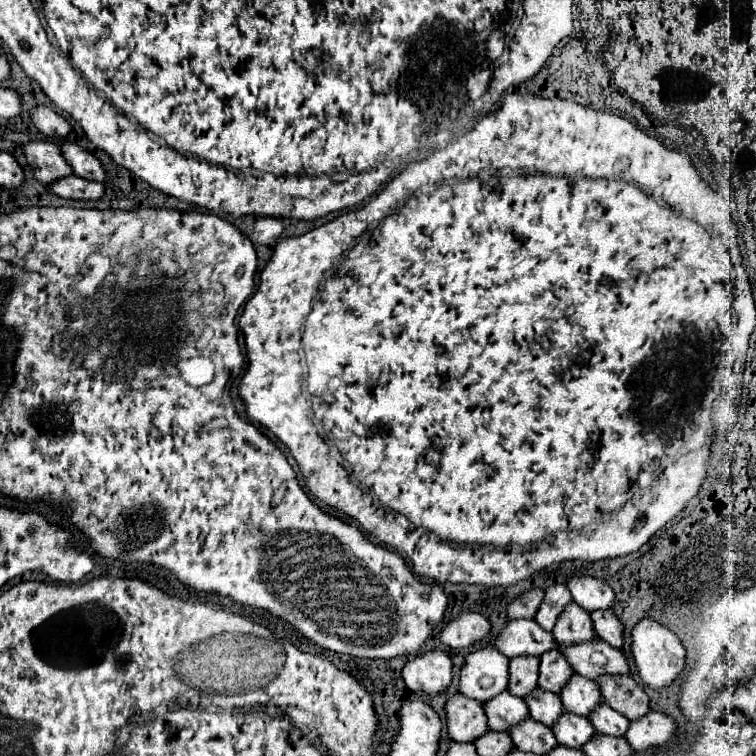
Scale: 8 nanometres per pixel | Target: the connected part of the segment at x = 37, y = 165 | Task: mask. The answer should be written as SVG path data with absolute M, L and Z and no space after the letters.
M27 142L23 146L23 154L27 164L33 168L35 178L41 184L51 184L63 176L69 176L73 170L67 162L63 162L61 150L53 142Z

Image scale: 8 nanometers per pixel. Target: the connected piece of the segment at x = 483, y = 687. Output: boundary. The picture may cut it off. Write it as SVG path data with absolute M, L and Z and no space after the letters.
M485 646L463 658L459 672L459 692L483 702L491 700L507 688L509 680L509 658L503 656L497 648Z

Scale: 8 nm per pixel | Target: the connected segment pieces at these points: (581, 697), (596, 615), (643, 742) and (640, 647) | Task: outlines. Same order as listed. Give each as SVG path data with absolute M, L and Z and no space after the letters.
M575 674L571 676L571 680L567 680L563 690L559 692L559 698L567 712L589 716L589 712L601 702L601 692L595 680Z
M611 608L591 612L591 620L593 620L595 634L601 640L609 642L615 648L621 648L623 646L623 624L617 620L617 616L613 614Z
M651 710L649 714L629 724L625 740L633 750L647 750L665 744L673 736L673 732L675 732L675 722L669 716Z
M653 618L639 620L631 630L631 654L643 684L655 690L663 690L665 686L669 686L685 664L685 648L681 646L681 640L669 628L665 628Z

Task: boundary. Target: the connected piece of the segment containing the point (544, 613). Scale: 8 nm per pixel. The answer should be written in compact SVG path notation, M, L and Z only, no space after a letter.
M555 584L545 590L545 598L535 614L535 620L543 630L551 630L555 626L557 616L571 602L571 592L567 592L565 584Z

